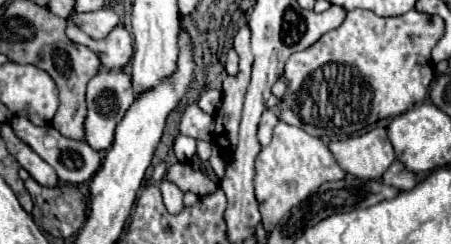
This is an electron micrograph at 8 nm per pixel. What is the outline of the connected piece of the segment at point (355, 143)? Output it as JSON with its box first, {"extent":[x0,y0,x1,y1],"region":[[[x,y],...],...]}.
{"extent":[328,126,396,178],"region":[[[376,126],[370,132],[328,144],[338,164],[356,178],[380,178],[396,160],[386,128]]]}

